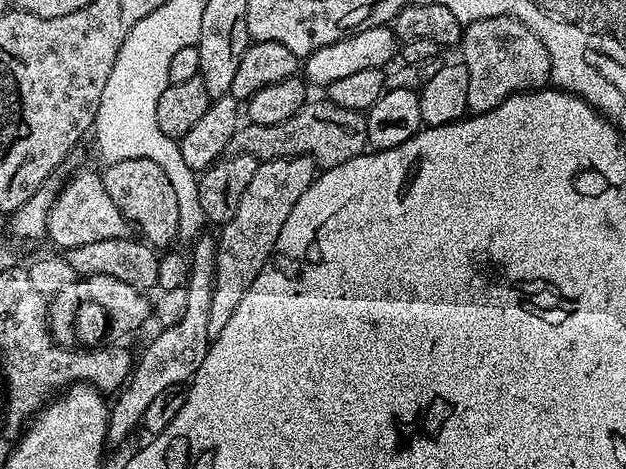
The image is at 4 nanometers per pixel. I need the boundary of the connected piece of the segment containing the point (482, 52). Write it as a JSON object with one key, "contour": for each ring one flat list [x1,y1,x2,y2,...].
{"contour":[[515,16,484,18,465,25,460,51,461,63,468,70,467,113,487,112,509,96,533,92,551,83,550,55,544,42]]}

